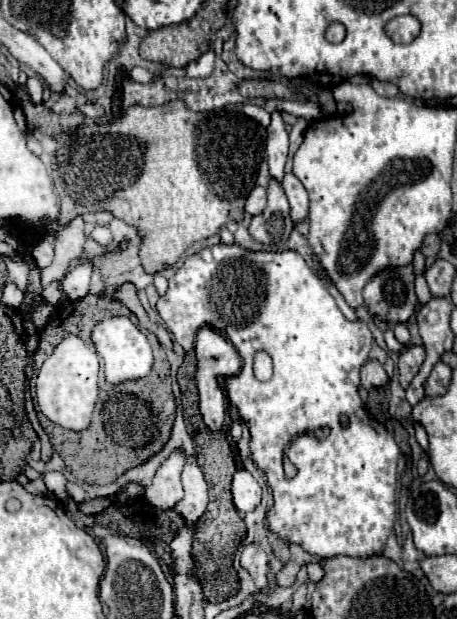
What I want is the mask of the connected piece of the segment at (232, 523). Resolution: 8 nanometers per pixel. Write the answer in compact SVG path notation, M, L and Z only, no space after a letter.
M193 354L185 356L185 362L181 364L177 372L177 380L181 386L181 398L183 398L183 410L185 410L185 422L187 430L195 442L195 452L197 452L197 462L203 468L205 480L209 484L209 506L205 514L199 518L195 526L195 540L193 540L193 558L197 564L197 572L203 584L203 594L205 600L209 602L221 602L229 596L233 596L239 590L239 578L233 570L233 556L235 556L235 536L237 536L237 548L241 540L245 538L245 522L239 516L233 498L231 498L231 478L235 474L235 460L229 448L227 434L221 432L211 432L199 414L199 398L197 398L197 386L193 380L195 372L195 358Z

